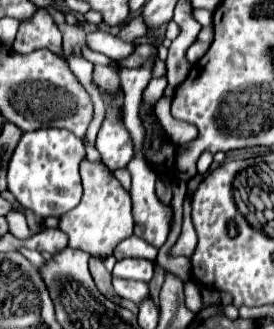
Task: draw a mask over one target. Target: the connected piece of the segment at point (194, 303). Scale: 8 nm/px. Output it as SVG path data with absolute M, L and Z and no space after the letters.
M192 281L184 283L184 293L186 293L186 307L194 313L198 313L202 309L202 297L200 297L200 289L196 289L196 285Z

